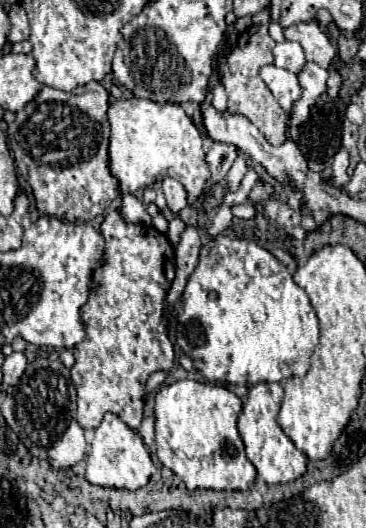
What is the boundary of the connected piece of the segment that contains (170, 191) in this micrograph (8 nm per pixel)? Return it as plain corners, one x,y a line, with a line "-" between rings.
164,178
162,188
164,188
164,196
166,196
166,202
168,202
168,208
172,210
174,216
178,216
180,210
184,210
188,206
186,188
174,178

